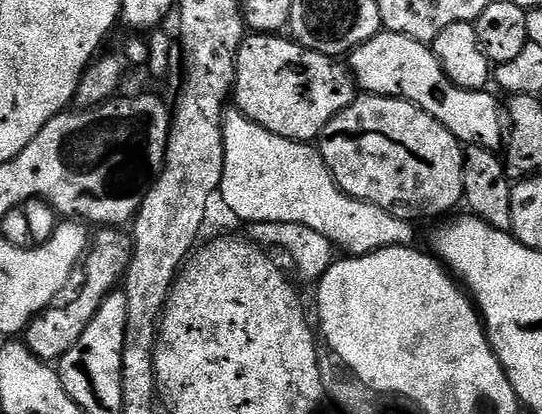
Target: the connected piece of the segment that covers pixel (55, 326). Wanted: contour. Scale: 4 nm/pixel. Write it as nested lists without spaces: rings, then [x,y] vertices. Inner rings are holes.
[[[106,225],[93,232],[92,242],[84,256],[84,262],[80,267],[80,279],[82,284],[78,287],[78,292],[74,295],[71,303],[66,303],[63,307],[51,305],[46,310],[35,315],[26,326],[24,332],[24,342],[26,348],[33,353],[37,359],[43,361],[57,361],[80,341],[84,329],[92,325],[92,317],[96,313],[108,296],[125,280],[126,270],[131,261],[134,260],[134,240],[129,230],[118,225]]]

